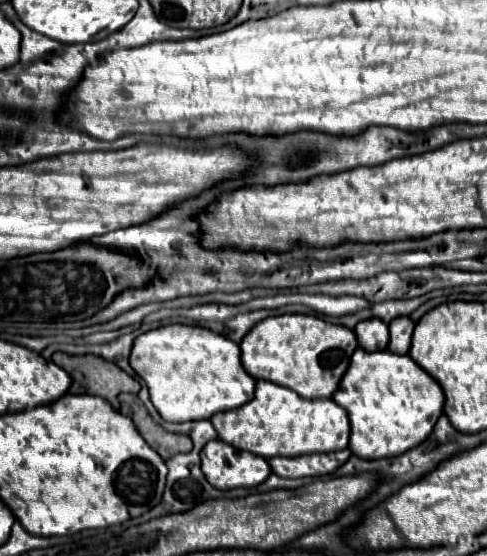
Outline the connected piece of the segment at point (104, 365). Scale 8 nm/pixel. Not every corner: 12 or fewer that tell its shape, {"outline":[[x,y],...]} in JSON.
{"outline":[[53,353],[85,393],[119,409],[119,393],[141,385],[95,355]]}

